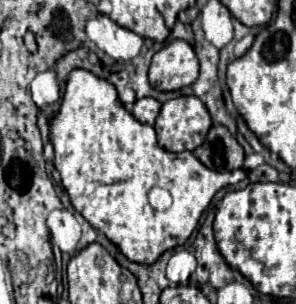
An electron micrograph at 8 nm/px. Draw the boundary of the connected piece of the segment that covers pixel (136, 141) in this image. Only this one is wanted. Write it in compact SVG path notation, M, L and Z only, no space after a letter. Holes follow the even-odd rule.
M74 68L68 74L60 110L50 120L50 140L56 156L54 166L62 176L62 186L66 188L76 212L80 212L92 224L92 228L96 228L108 240L112 240L112 244L116 244L120 252L128 256L128 260L136 260L140 264L154 264L166 250L182 246L198 226L200 214L206 210L214 194L220 188L238 184L240 180L246 178L246 170L242 168L232 172L212 172L192 152L172 154L160 148L152 126L138 122L122 106L122 102L118 100L116 88L108 80L102 80L100 76L84 68ZM152 186L166 188L172 194L172 200L174 200L172 208L164 212L156 212L148 204L148 192Z

